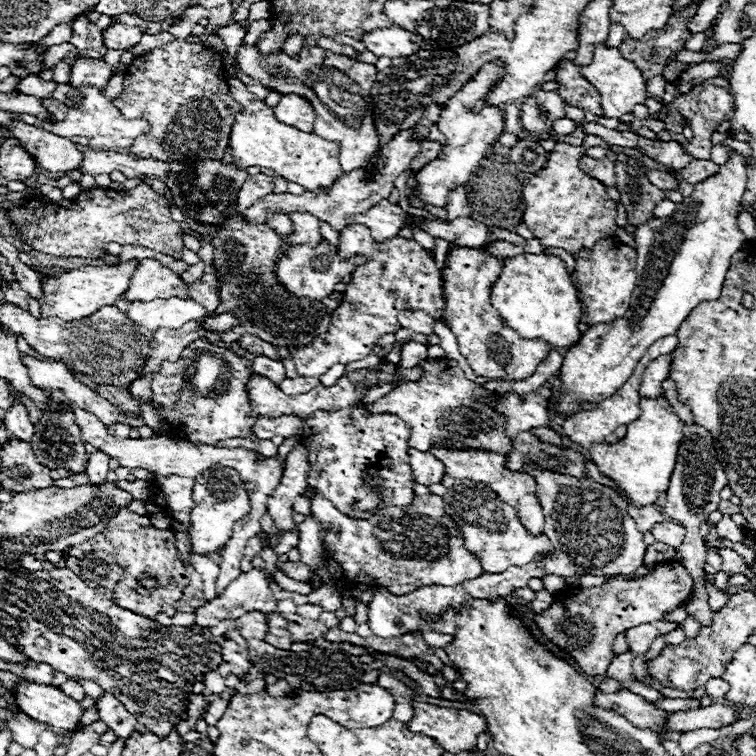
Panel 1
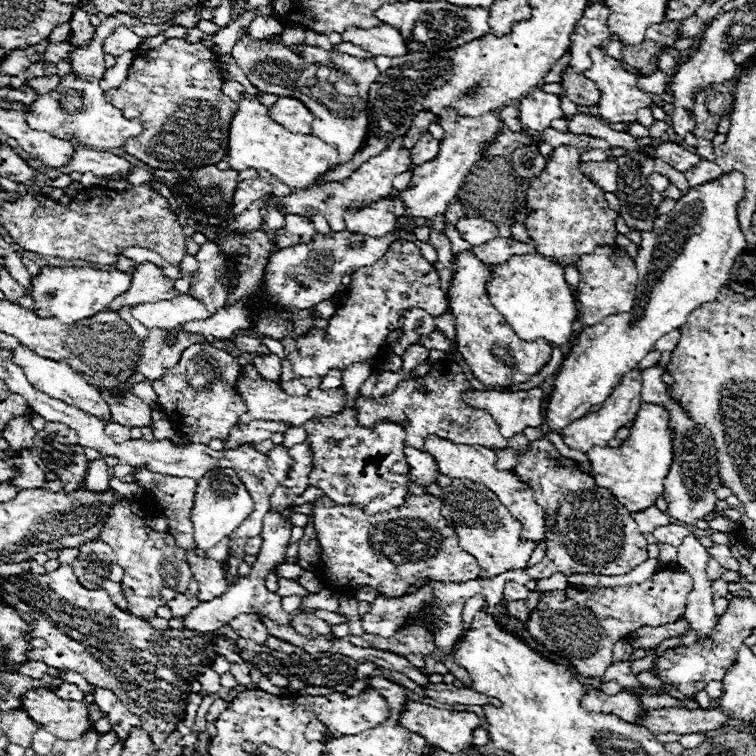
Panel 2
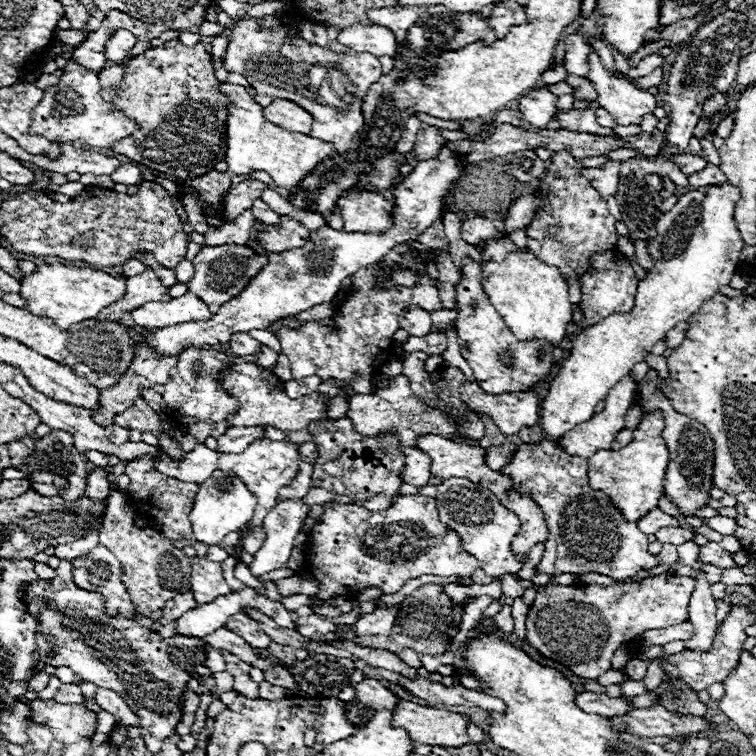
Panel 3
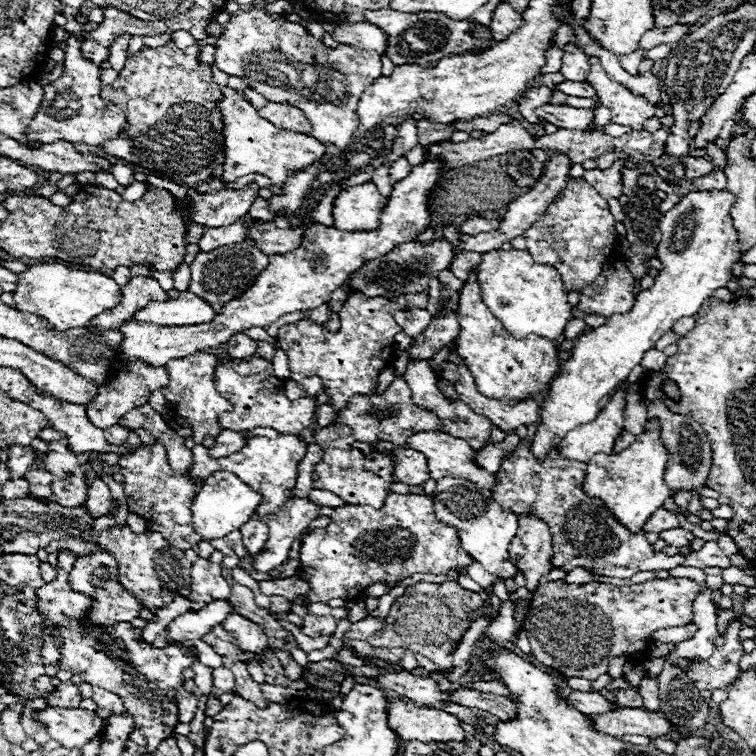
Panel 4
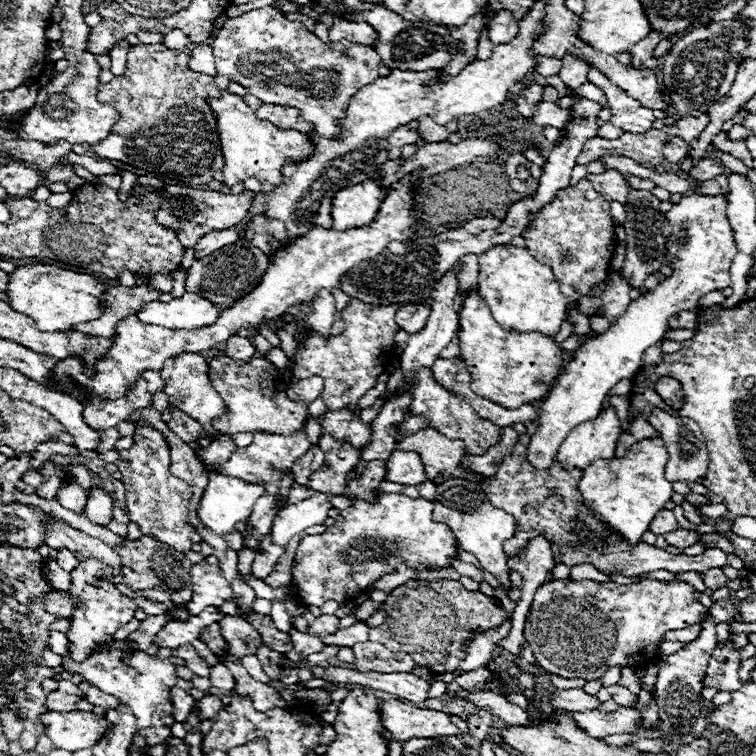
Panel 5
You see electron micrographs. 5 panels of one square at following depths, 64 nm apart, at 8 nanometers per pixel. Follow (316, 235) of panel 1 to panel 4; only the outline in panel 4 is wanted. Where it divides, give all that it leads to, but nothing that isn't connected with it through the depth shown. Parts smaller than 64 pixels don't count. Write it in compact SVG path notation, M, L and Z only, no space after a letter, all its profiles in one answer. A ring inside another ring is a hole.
M274 218L272 222L252 220L248 228L248 238L256 242L262 252L270 254L286 254L292 252L300 240L304 230L292 230L284 218Z

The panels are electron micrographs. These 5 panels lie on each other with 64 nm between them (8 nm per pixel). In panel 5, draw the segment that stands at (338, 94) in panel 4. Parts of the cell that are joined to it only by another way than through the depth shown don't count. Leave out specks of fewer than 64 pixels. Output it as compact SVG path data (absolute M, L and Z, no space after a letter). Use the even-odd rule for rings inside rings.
M272 6L226 20L224 28L214 35L211 47L220 76L242 84L248 94L260 98L264 104L290 104L300 108L304 120L314 124L316 134L322 138L340 134L336 120L344 116L354 92L378 78L380 66L380 58L372 48L350 40L324 44L302 22L286 20Z

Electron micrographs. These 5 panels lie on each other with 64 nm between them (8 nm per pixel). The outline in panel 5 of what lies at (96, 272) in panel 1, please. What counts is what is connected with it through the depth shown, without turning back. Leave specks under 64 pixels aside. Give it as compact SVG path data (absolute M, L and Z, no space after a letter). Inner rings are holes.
M30 262L18 266L12 272L8 280L6 296L8 296L8 304L16 312L30 316L40 332L56 332L100 316L98 296L106 290L106 286L108 284L104 280L92 278L90 274L76 274L70 270L62 270L58 266Z

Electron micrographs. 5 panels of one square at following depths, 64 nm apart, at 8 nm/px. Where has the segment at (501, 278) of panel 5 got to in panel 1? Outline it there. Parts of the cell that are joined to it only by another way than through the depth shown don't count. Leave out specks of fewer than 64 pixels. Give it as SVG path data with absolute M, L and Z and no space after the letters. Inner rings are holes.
M518 254L508 258L490 288L490 296L506 324L522 338L542 338L546 344L568 348L582 336L576 328L582 318L578 290L566 272L566 264L552 254Z

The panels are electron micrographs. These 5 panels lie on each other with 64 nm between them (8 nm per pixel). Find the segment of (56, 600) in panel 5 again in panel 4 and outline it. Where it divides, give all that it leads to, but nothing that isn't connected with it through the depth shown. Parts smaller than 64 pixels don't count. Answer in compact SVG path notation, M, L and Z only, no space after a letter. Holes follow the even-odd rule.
M60 552L58 554L58 578L54 582L44 584L38 590L38 610L48 618L50 624L60 624L62 630L60 634L64 636L64 646L60 650L62 660L58 662L60 670L68 670L72 674L84 676L84 682L92 684L92 686L100 686L108 692L114 692L116 696L120 696L120 700L124 700L126 710L134 716L136 728L144 734L146 742L148 742L148 752L154 752L158 748L158 744L166 738L170 738L174 734L172 728L172 720L174 726L178 724L178 708L176 708L176 688L182 686L184 678L182 678L182 670L188 668L192 664L192 656L194 656L194 648L192 646L182 646L182 644L168 644L166 648L152 648L150 644L140 640L140 628L130 628L130 624L120 622L116 628L94 628L94 630L84 630L80 626L82 616L88 612L92 600L84 594L72 592L70 584L68 584L68 574L74 568L76 556L70 552Z

